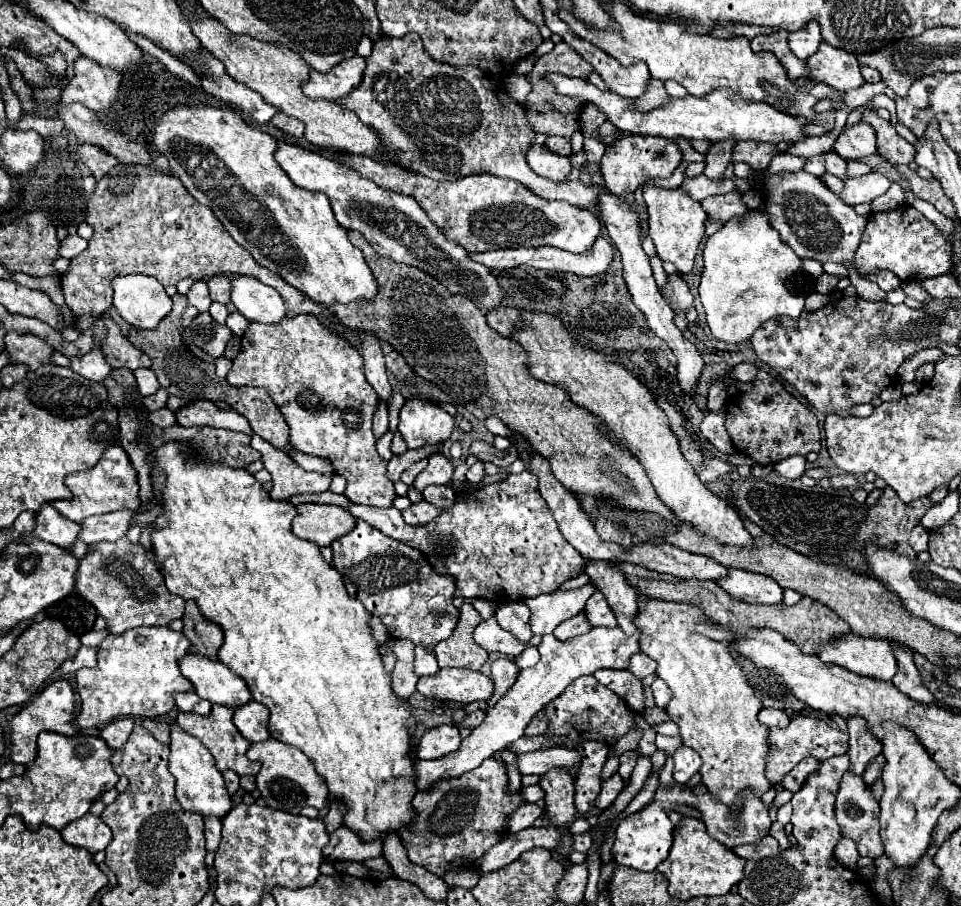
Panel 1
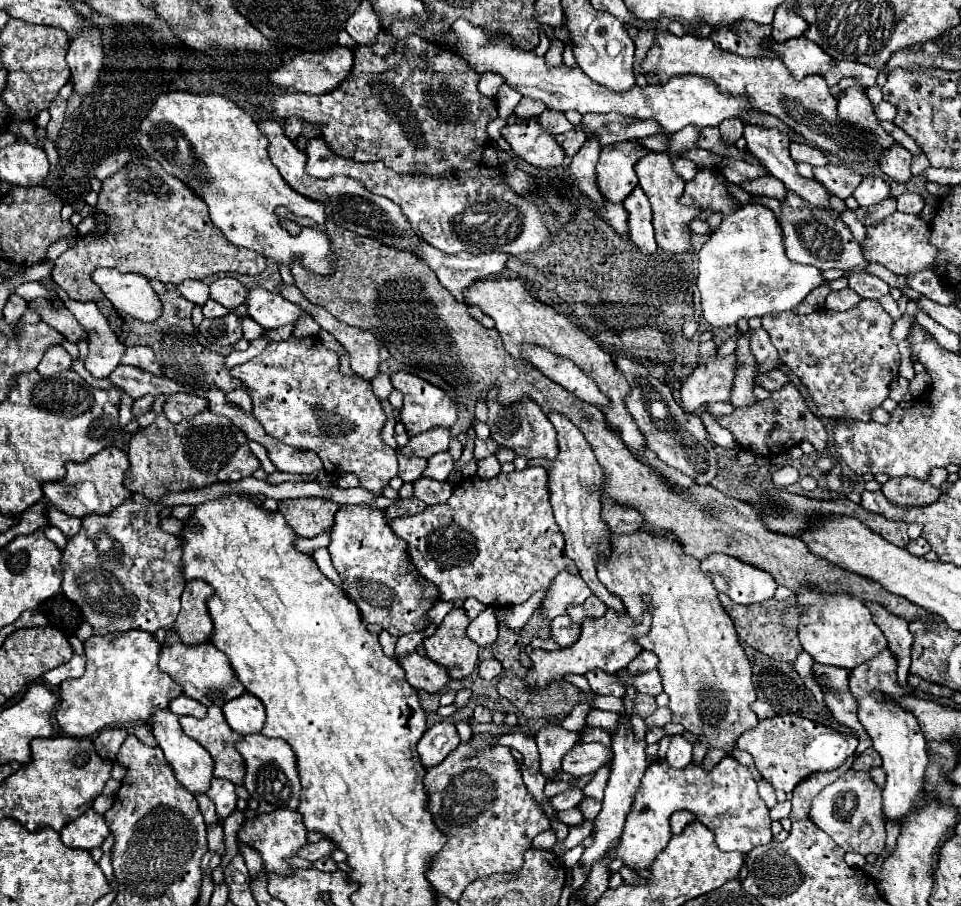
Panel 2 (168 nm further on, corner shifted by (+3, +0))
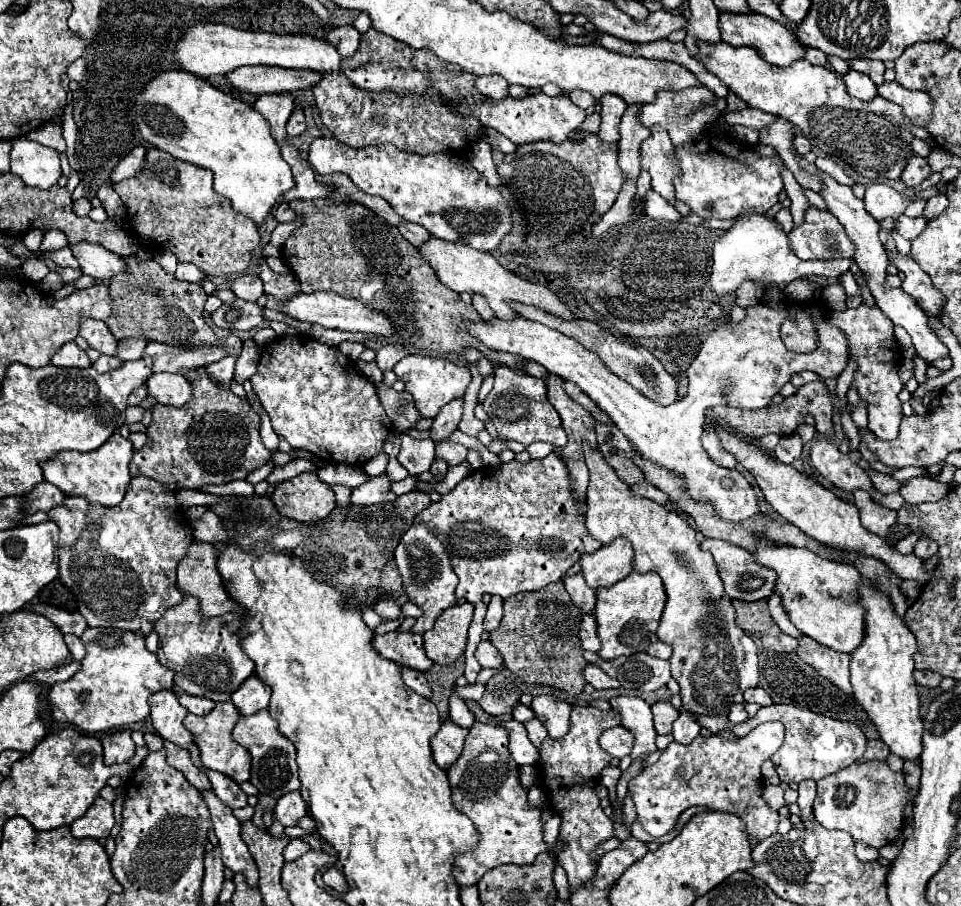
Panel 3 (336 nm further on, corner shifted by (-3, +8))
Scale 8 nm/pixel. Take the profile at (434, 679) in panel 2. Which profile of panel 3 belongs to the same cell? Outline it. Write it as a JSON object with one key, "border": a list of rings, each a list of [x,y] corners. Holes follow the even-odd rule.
{"border":[[[393,631],[393,633],[385,633],[385,635],[375,635],[373,645],[383,657],[395,661],[397,665],[411,667],[421,673],[425,673],[433,667],[433,661],[425,655],[421,635]]]}

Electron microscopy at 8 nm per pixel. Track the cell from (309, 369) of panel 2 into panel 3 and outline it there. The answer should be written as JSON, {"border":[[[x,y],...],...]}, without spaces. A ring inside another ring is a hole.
{"border":[[[309,335],[277,337],[261,351],[257,373],[251,377],[253,391],[257,393],[263,409],[267,411],[277,435],[283,435],[291,447],[305,449],[327,463],[361,465],[383,453],[383,445],[391,431],[391,419],[379,401],[377,389],[371,381],[361,377],[337,347],[315,341]]]}

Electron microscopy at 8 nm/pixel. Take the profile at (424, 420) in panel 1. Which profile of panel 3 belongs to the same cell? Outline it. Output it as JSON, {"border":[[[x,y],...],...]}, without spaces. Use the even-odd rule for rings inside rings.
{"border":[[[407,355],[403,357],[395,367],[395,375],[399,381],[405,383],[405,389],[413,395],[415,407],[419,409],[421,417],[433,419],[437,411],[451,403],[453,399],[459,399],[465,395],[467,385],[471,383],[471,373],[465,367],[465,361],[451,361],[451,359],[441,359],[441,357],[421,357],[421,355]]]}

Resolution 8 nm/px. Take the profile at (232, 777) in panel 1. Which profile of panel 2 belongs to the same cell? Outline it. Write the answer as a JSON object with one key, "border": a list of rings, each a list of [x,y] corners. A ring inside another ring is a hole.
{"border":[[[213,779],[211,787],[207,789],[207,795],[213,799],[217,807],[217,815],[221,821],[225,821],[237,805],[237,795],[235,795],[235,785],[225,779]]]}

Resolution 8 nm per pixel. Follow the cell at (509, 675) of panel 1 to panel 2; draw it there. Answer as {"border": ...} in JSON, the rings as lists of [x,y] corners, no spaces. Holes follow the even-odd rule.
{"border":[[[485,659],[485,661],[479,663],[479,677],[481,679],[491,681],[491,679],[499,677],[501,671],[503,671],[503,667],[501,667],[501,663],[497,659]]]}

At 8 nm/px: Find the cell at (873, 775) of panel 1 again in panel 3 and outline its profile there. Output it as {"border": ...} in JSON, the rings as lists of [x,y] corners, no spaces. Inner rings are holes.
{"border":[[[881,739],[877,741],[867,741],[867,751],[859,761],[871,761],[871,759],[879,759],[883,761],[889,755],[889,747],[885,747],[885,743]]]}

